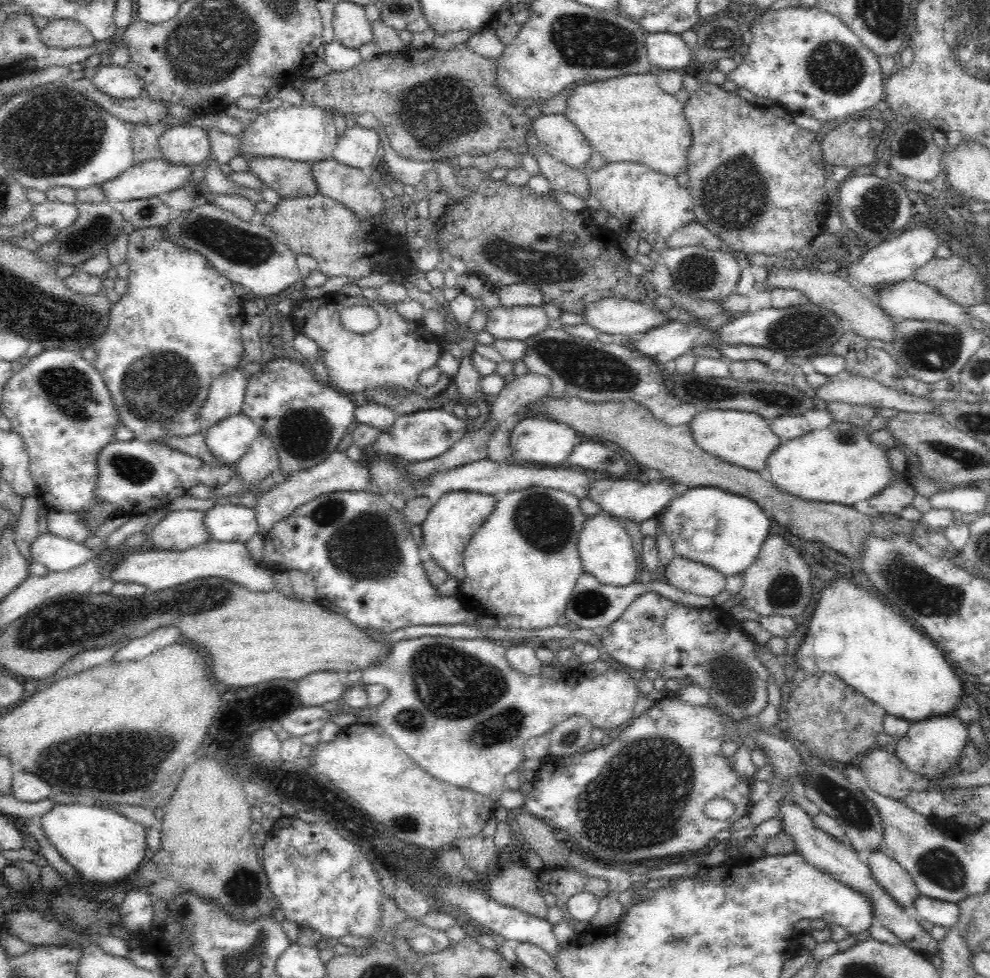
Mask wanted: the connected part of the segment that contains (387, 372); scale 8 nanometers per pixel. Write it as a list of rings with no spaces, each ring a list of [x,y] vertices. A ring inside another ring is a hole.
[[[337,291],[311,299],[291,301],[288,319],[294,321],[296,334],[302,333],[315,340],[320,347],[319,354],[329,372],[328,386],[350,398],[364,395],[367,391],[383,389],[404,389],[406,393],[416,393],[425,400],[442,394],[452,376],[441,373],[436,384],[430,388],[420,386],[417,381],[423,370],[438,364],[438,358],[443,353],[439,336],[428,331],[420,320],[403,319],[396,313],[396,305],[379,299],[370,305],[380,316],[378,328],[364,334],[350,332],[342,325],[340,312],[354,306],[357,299]]]

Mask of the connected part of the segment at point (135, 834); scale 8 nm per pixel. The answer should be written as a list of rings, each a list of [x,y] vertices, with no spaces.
[[[79,800],[56,804],[41,817],[41,826],[66,863],[89,881],[116,882],[126,878],[149,856],[146,829],[110,805]]]

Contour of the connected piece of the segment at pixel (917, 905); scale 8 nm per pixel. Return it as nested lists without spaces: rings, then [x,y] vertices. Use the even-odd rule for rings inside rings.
[[[918,895],[913,902],[914,910],[921,919],[929,920],[943,927],[956,926],[957,903],[948,903],[924,895]]]

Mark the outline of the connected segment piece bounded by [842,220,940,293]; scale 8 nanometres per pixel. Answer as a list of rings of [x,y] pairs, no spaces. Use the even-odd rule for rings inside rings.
[[[917,220],[914,221],[912,230],[901,231],[877,246],[864,248],[860,258],[843,266],[842,273],[847,279],[852,278],[876,293],[882,286],[898,284],[898,282],[912,278],[918,267],[924,266],[934,258],[934,251],[939,246],[938,242],[940,239],[936,237],[936,233],[930,228],[922,227]]]

